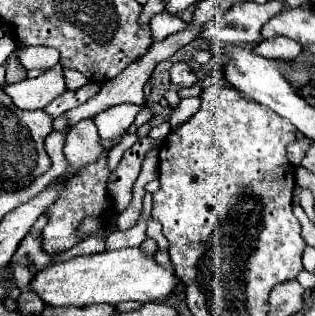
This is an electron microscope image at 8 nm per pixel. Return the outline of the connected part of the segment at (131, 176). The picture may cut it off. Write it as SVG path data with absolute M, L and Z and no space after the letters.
M144 136L132 148L128 148L124 152L118 168L108 178L108 192L114 202L116 212L122 212L128 208L128 204L132 200L132 184L136 182L136 178L140 174L140 166L146 158L146 152L160 148L160 144L162 142L158 142L150 136Z

